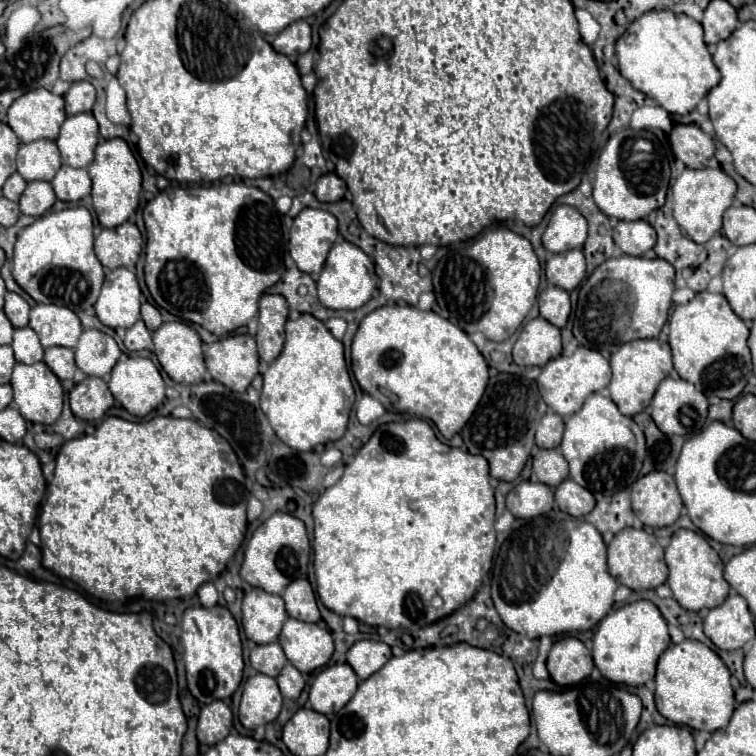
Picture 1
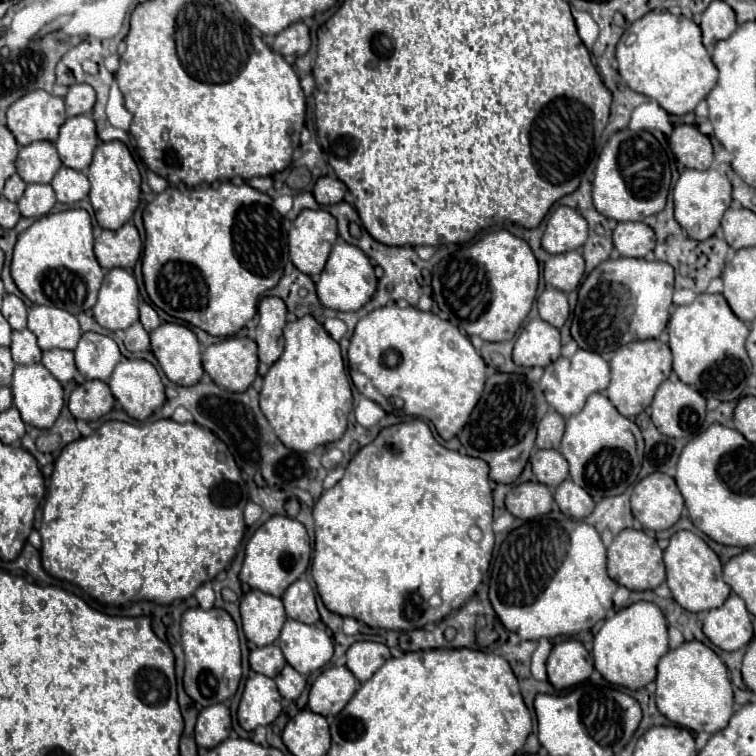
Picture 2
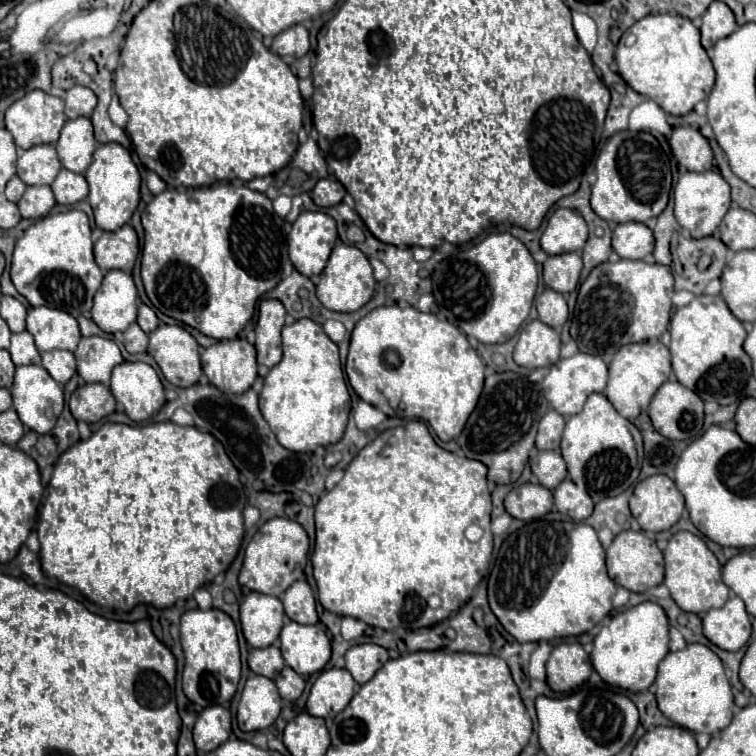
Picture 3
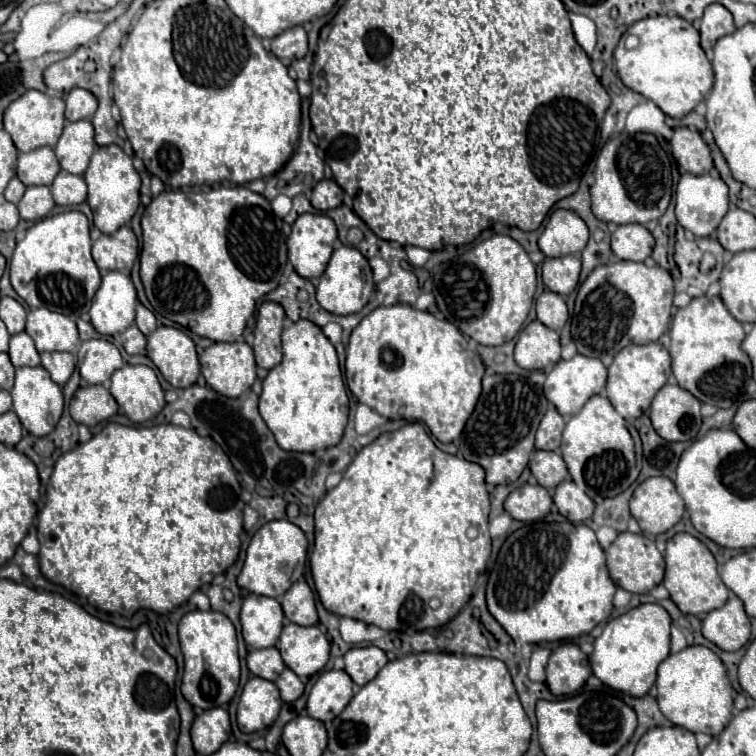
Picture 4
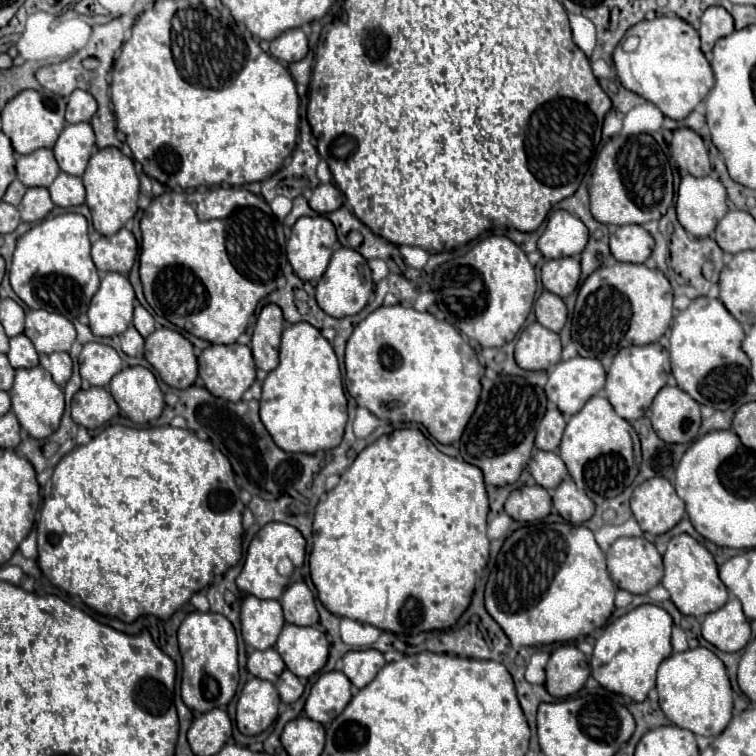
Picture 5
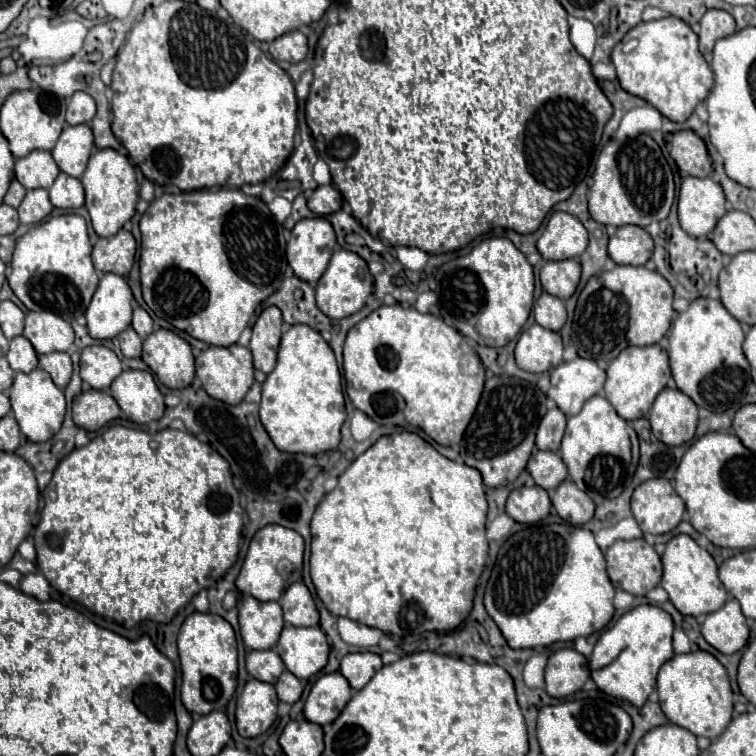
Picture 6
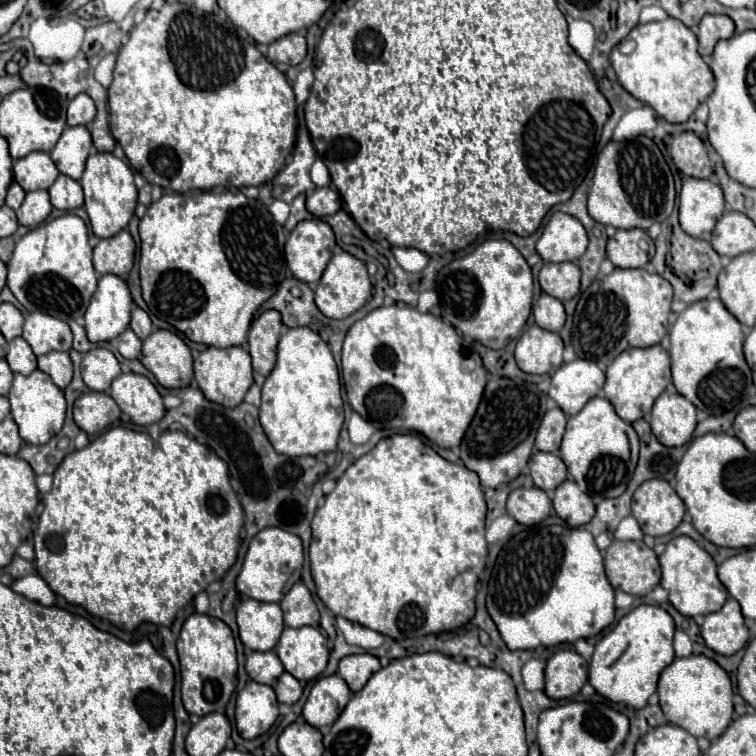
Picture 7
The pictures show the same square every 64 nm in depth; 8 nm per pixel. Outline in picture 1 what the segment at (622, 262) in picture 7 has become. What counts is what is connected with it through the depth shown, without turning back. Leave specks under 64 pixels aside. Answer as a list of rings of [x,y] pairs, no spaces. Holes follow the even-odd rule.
[[[646,220],[618,222],[614,228],[614,244],[630,256],[644,256],[656,244],[656,230]]]

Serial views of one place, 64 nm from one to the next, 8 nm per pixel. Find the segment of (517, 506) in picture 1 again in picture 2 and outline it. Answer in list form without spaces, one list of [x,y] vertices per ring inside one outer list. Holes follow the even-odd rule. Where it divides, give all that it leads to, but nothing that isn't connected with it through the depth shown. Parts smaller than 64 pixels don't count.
[[[522,482],[508,492],[508,510],[516,518],[534,518],[548,514],[552,508],[552,492],[540,482]]]

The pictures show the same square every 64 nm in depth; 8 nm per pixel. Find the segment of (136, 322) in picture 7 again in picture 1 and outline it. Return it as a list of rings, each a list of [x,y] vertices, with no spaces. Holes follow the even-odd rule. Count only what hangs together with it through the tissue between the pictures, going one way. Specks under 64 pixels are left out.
[[[144,302],[144,304],[142,304],[142,320],[146,322],[146,328],[150,328],[150,330],[154,332],[154,330],[160,328],[160,324],[162,324],[162,314],[158,312],[156,306]]]

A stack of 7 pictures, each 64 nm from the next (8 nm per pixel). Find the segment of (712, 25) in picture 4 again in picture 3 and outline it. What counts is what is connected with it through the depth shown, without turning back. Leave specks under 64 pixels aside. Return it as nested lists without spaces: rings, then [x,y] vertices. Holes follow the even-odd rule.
[[[712,2],[706,12],[702,14],[702,46],[710,52],[712,46],[730,36],[736,30],[736,20],[734,14],[730,12],[730,8],[724,2]]]

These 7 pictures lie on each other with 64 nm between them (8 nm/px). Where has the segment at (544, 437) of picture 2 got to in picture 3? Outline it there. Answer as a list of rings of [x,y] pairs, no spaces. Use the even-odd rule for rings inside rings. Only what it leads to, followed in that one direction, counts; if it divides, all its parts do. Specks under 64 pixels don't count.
[[[550,410],[538,424],[538,436],[536,436],[536,448],[540,450],[558,450],[562,430],[564,430],[564,416]]]

